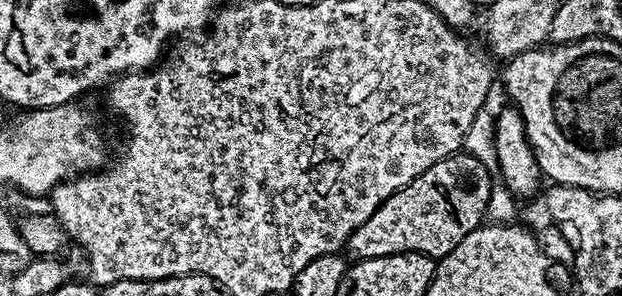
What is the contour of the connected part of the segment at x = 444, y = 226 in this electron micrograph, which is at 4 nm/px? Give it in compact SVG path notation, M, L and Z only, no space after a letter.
M458 151L451 157L439 159L423 175L419 175L407 187L395 191L379 208L373 212L371 219L363 223L348 238L345 244L346 256L354 262L367 259L385 258L396 253L421 253L425 257L440 259L446 257L467 234L475 231L486 218L485 208L489 202L490 170L470 153Z

